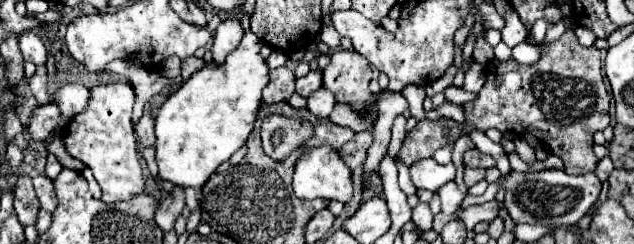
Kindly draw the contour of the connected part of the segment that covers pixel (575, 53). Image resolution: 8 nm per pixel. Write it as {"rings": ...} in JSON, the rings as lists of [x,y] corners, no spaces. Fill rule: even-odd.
{"rings":[[[569,30],[557,42],[543,46],[543,54],[537,64],[527,66],[515,62],[513,58],[507,62],[493,58],[487,64],[487,78],[481,92],[475,100],[463,104],[465,122],[459,124],[451,118],[419,120],[417,126],[407,134],[395,160],[409,166],[419,158],[431,158],[437,148],[455,144],[463,132],[471,134],[473,130],[487,132],[489,128],[497,128],[501,132],[509,130],[513,134],[525,134],[533,126],[539,142],[551,148],[551,154],[565,162],[565,172],[587,174],[593,172],[597,164],[597,158],[591,150],[593,134],[611,122],[609,106],[611,104],[601,78],[601,52],[595,46],[581,46],[577,36]],[[445,128],[449,134],[443,132]]]}

